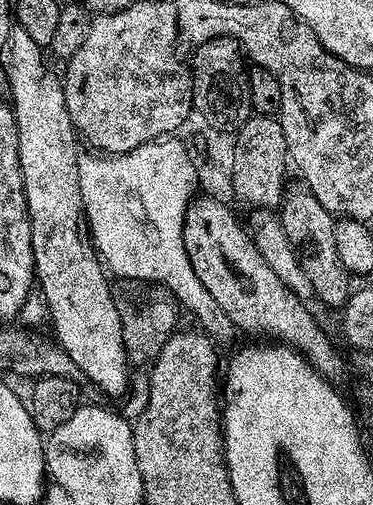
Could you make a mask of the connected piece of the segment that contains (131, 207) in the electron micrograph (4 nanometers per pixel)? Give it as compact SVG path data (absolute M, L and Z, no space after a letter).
M178 137L153 139L151 143L140 145L123 155L113 157L83 158L80 163L84 172L84 219L88 224L88 234L93 242L95 252L100 256L105 270L119 279L139 279L149 283L159 283L167 287L183 308L186 307L199 319L201 330L211 336L215 344L230 343L236 336L234 322L216 305L212 293L200 285L200 277L192 269L188 259L182 259L184 237L185 198L178 197L178 181L194 167L186 147Z

